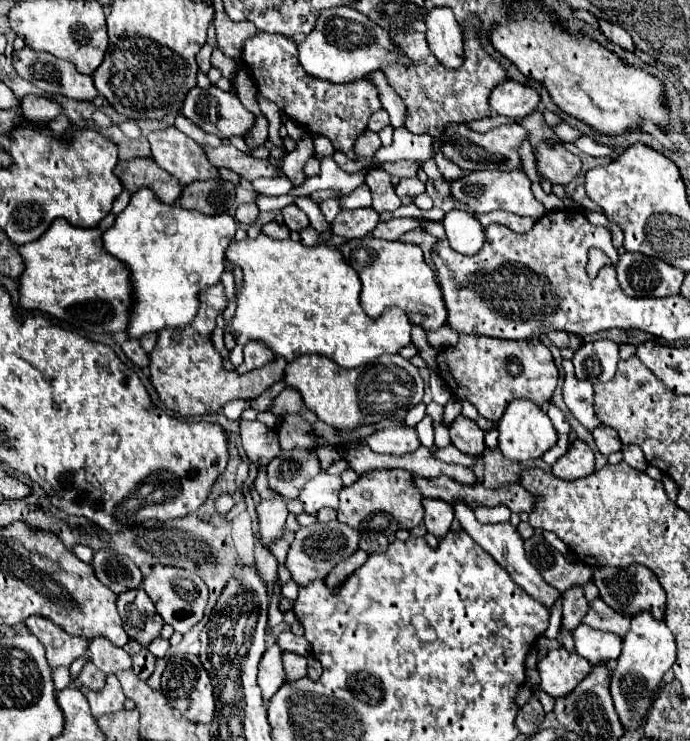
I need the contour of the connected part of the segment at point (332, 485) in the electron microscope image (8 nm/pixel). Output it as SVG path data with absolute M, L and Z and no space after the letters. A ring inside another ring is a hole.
M321 471L317 477L307 481L307 485L301 489L301 495L299 495L305 513L315 515L321 507L337 509L341 487L343 487L341 477L329 475L325 471Z

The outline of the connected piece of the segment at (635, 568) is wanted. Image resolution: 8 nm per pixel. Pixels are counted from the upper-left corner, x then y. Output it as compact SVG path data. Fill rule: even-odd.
M629 565L629 567L595 567L593 581L599 589L599 597L611 605L617 613L627 613L627 617L635 617L637 613L651 613L655 619L663 617L665 611L665 591L659 585L655 573L643 565Z

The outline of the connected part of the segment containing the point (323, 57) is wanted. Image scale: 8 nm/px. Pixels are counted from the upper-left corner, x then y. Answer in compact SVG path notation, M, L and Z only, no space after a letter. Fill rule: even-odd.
M335 7L323 9L315 29L297 41L299 61L303 69L319 79L327 79L331 83L351 83L369 79L373 71L381 71L383 65L411 65L399 47L391 41L391 35L375 25L369 17L359 13L353 7Z

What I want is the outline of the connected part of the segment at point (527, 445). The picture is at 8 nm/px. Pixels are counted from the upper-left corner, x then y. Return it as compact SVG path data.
M515 399L511 401L511 405L507 405L503 417L497 423L497 431L499 431L499 451L511 461L527 461L515 457L541 457L557 443L557 431L549 421L547 413L527 399Z

